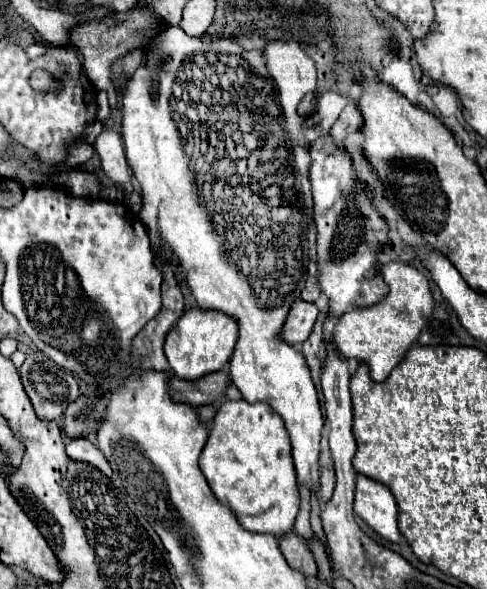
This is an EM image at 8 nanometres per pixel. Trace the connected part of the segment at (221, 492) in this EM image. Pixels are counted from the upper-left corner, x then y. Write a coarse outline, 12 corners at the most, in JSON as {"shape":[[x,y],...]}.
{"shape":[[222,401],[200,453],[256,533],[298,515],[290,437],[266,403]]}

